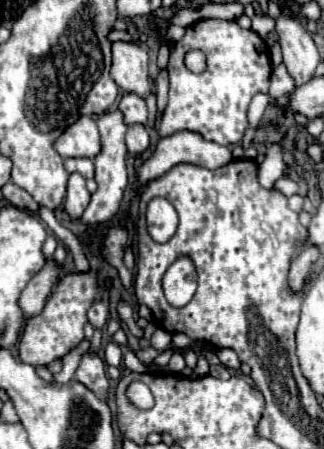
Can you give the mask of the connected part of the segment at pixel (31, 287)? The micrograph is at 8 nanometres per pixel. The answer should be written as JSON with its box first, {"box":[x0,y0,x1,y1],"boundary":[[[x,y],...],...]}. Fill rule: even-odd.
{"box":[19,261,61,319],"boundary":[[[47,261],[45,267],[27,283],[27,287],[23,289],[23,293],[19,297],[19,307],[23,309],[23,319],[31,319],[33,315],[39,315],[43,311],[43,305],[45,305],[47,297],[51,295],[51,289],[57,281],[59,269],[61,267]]]}

